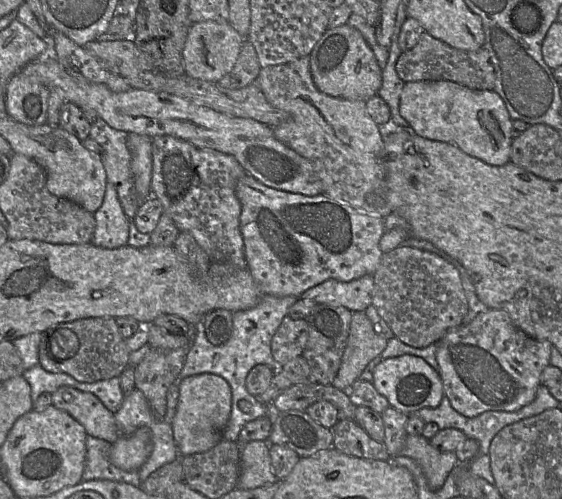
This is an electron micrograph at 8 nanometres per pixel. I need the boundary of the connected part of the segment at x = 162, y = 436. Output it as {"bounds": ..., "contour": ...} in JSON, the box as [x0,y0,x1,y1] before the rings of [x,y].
{"bounds":[137,419,181,482],"contour":[[[156,419],[150,429],[153,449],[146,462],[137,470],[141,482],[162,466],[181,456],[174,441],[171,423]]]}

